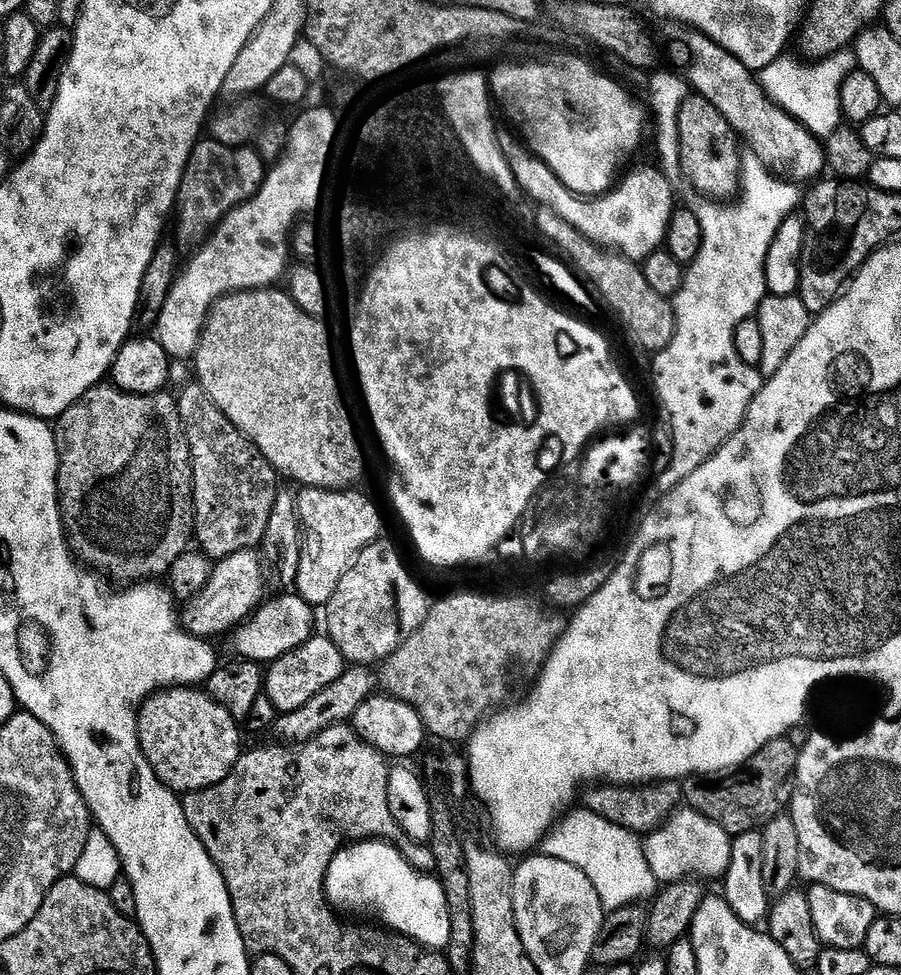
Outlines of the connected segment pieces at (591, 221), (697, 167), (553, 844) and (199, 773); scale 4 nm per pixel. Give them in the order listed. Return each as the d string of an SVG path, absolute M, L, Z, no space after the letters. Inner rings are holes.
M501 131L499 138L502 152L513 170L518 186L533 205L541 204L539 206L541 209L570 222L574 230L578 230L586 238L603 247L612 250L621 248L626 251L629 259L645 262L652 254L665 247L668 228L677 211L676 192L672 189L675 188L673 181L669 180L659 167L636 168L625 180L623 177L607 194L585 199L571 192L560 181L559 173L539 159L535 151L527 147L524 149L514 133Z
M692 94L689 97L689 100L681 99L679 101L676 114L680 123L680 170L683 179L685 181L688 179L700 191L697 193L700 193L703 197L735 197L740 190L740 161L742 159L740 144L736 141L738 133L731 122L704 96Z
M587 810L576 811L569 811L544 837L543 855L562 858L562 862L578 866L578 870L582 870L582 874L594 882L594 890L598 890L598 898L604 903L605 909L613 910L651 901L657 895L658 882L646 862L641 837L629 828L606 822L606 818L598 814Z
M175 686L162 689L149 697L136 715L139 740L145 756L153 759L157 775L177 794L213 788L212 780L222 782L240 761L241 755L236 753L236 736L242 732L241 725L232 728L232 723L237 721L235 717L203 689Z

